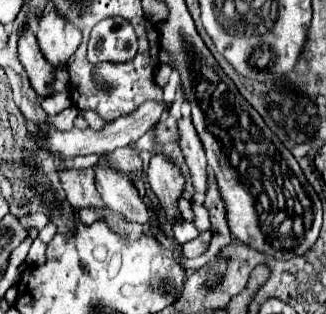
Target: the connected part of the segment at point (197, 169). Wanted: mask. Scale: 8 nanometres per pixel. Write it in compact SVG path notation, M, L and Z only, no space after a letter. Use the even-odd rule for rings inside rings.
M181 116L177 126L179 126L179 144L189 164L193 186L199 194L203 194L207 188L207 158L205 158L203 144L195 132L191 116Z

